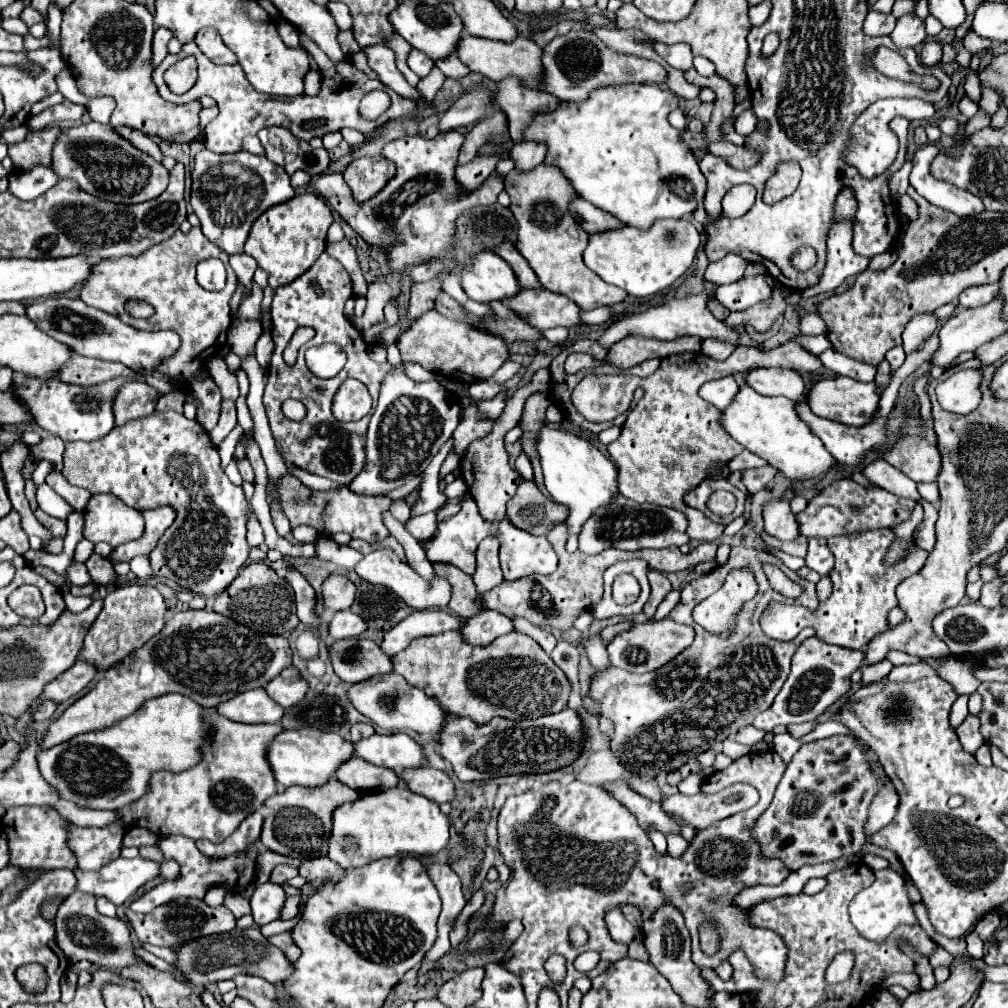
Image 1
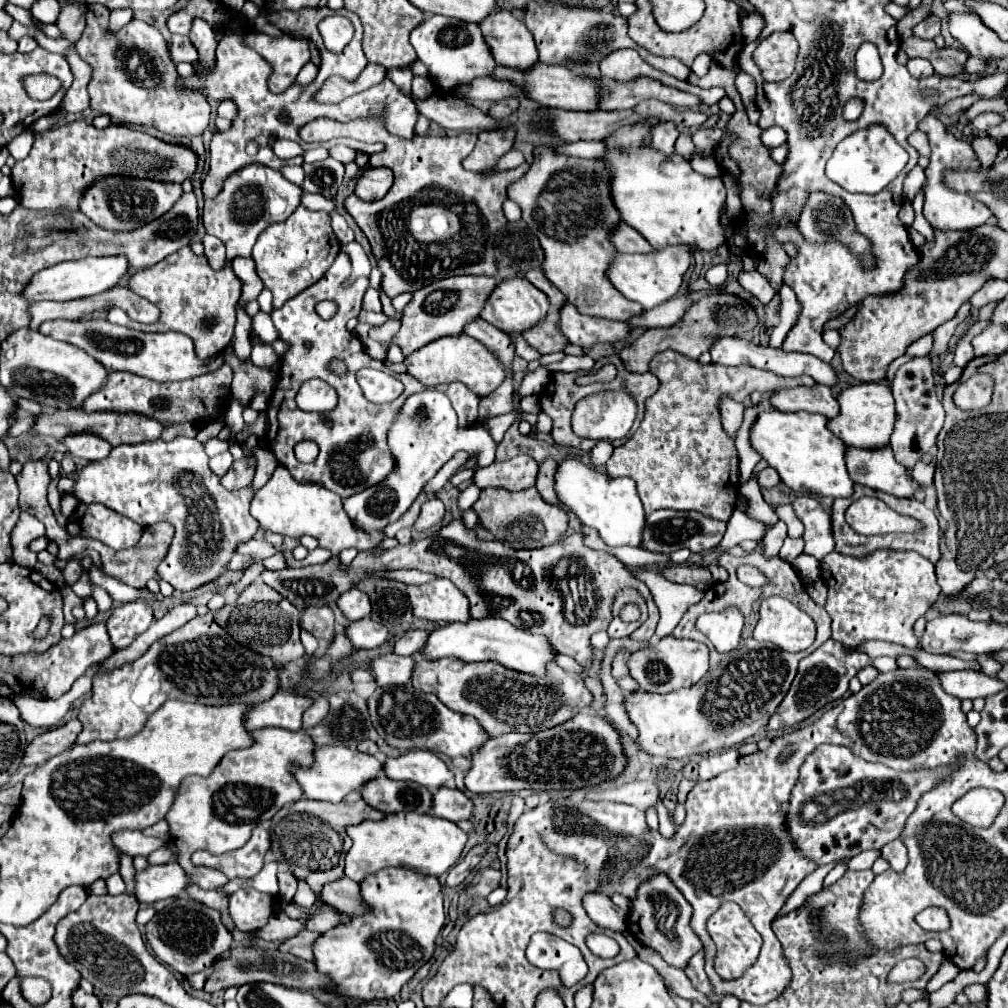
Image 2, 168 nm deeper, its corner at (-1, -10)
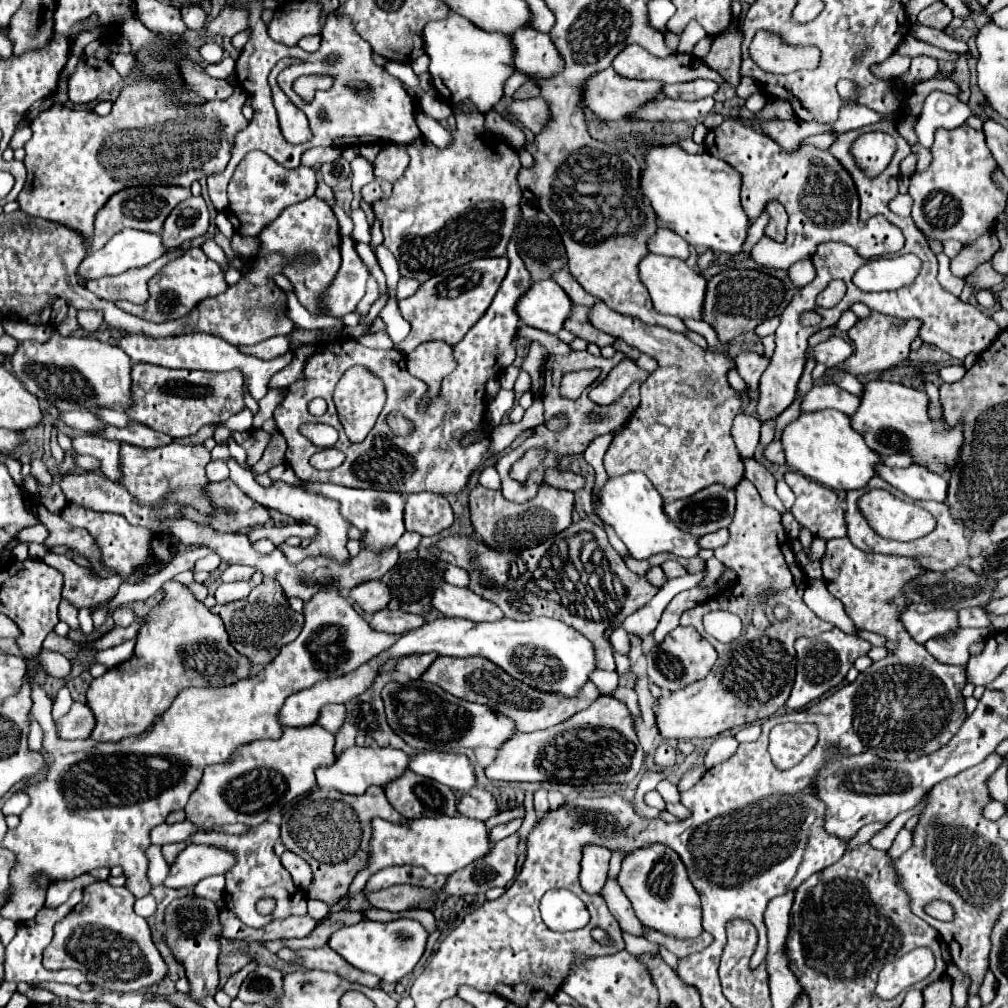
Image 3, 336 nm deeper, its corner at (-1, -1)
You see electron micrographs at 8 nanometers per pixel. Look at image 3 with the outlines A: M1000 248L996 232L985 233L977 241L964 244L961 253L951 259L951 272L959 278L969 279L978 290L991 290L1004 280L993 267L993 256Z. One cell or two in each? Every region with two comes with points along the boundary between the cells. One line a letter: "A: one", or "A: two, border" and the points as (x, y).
A: two, border (991, 260), (988, 259), (979, 263), (969, 275), (969, 278)

